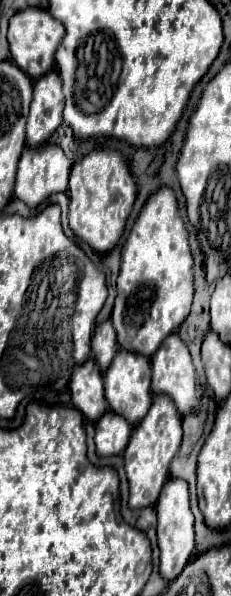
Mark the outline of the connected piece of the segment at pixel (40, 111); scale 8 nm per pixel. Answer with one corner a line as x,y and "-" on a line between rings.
52,70
44,78
38,78
34,82
34,98
26,126
28,146
38,148
48,142
48,138
62,124
62,110
64,110
62,82
60,76

